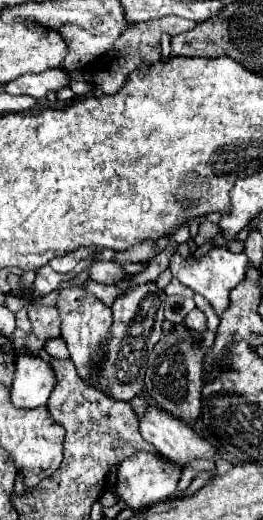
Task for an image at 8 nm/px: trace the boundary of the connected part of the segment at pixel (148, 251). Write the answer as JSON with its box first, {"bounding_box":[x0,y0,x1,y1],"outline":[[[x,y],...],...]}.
{"bounding_box":[114,242,156,262],"outline":[[[140,242],[140,246],[132,246],[132,250],[120,252],[114,260],[116,262],[144,262],[144,260],[152,260],[154,258],[154,246],[156,242]]]}

